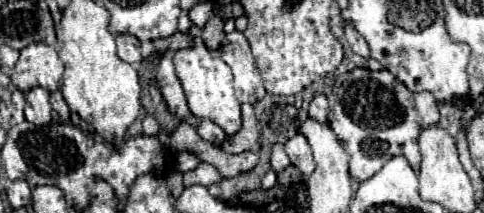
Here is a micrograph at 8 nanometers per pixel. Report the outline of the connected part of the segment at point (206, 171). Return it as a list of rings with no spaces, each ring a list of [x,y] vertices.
[[[204,163],[200,165],[198,169],[190,171],[190,173],[184,173],[184,187],[190,187],[190,185],[204,185],[204,187],[210,187],[214,183],[220,183],[224,177],[218,173],[216,167]]]

